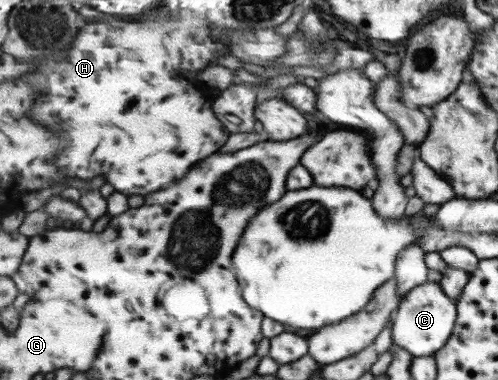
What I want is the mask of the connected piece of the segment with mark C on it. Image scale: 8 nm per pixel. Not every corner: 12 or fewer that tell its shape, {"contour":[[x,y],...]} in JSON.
{"contour":[[440,283],[411,289],[393,343],[430,357],[450,343],[458,305]]}

